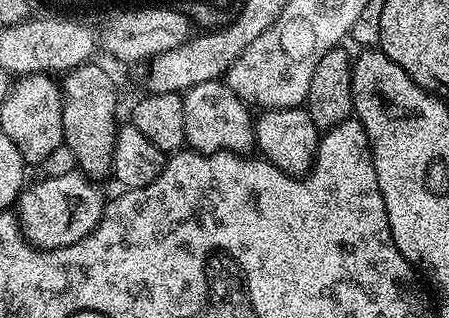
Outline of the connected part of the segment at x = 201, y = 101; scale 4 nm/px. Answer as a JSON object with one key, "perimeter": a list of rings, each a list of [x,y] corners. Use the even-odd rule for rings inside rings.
{"perimeter":[[[224,80],[208,81],[191,87],[183,95],[183,123],[185,143],[199,153],[240,153],[248,154],[254,148],[254,114],[250,106],[232,93]]]}

